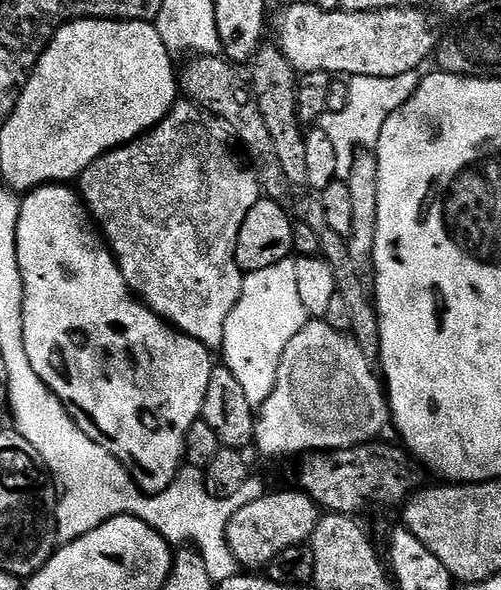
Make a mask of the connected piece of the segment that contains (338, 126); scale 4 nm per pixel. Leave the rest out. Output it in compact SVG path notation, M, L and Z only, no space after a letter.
M412 69L394 77L355 76L348 78L350 94L343 111L326 112L317 120L317 128L326 132L339 159L338 180L348 180L354 155L360 149L374 148L383 131L383 123L405 102L406 96L418 89L422 72Z

